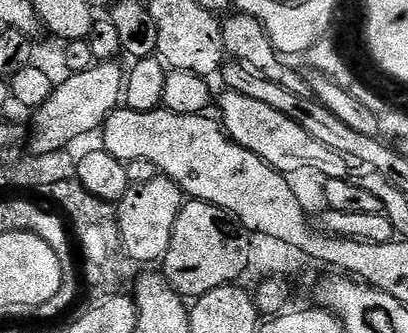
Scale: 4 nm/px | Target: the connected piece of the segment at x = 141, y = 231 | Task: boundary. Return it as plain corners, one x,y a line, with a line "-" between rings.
156,178
138,186
128,188
123,199
118,201
119,233
123,239
123,251
132,261
151,266
162,261
165,250
169,246
169,238
173,234
173,222
177,222
177,214
183,209
185,193
173,181

